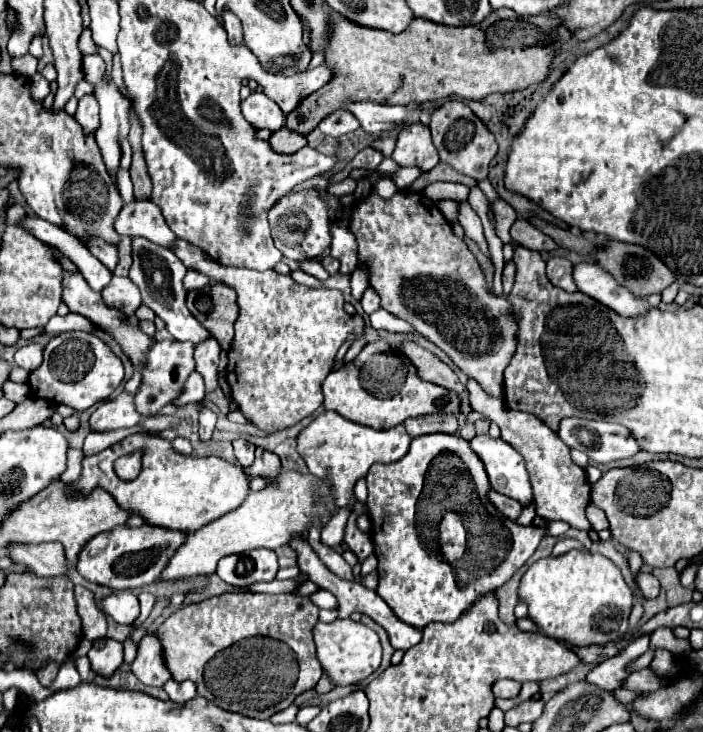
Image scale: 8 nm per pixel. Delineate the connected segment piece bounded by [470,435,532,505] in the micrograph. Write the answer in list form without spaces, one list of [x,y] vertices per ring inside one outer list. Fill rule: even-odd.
[[[476,435],[470,441],[470,447],[482,459],[494,491],[518,499],[522,505],[532,501],[532,487],[524,459],[514,451],[514,447],[510,447],[510,443],[492,439],[490,435]]]

